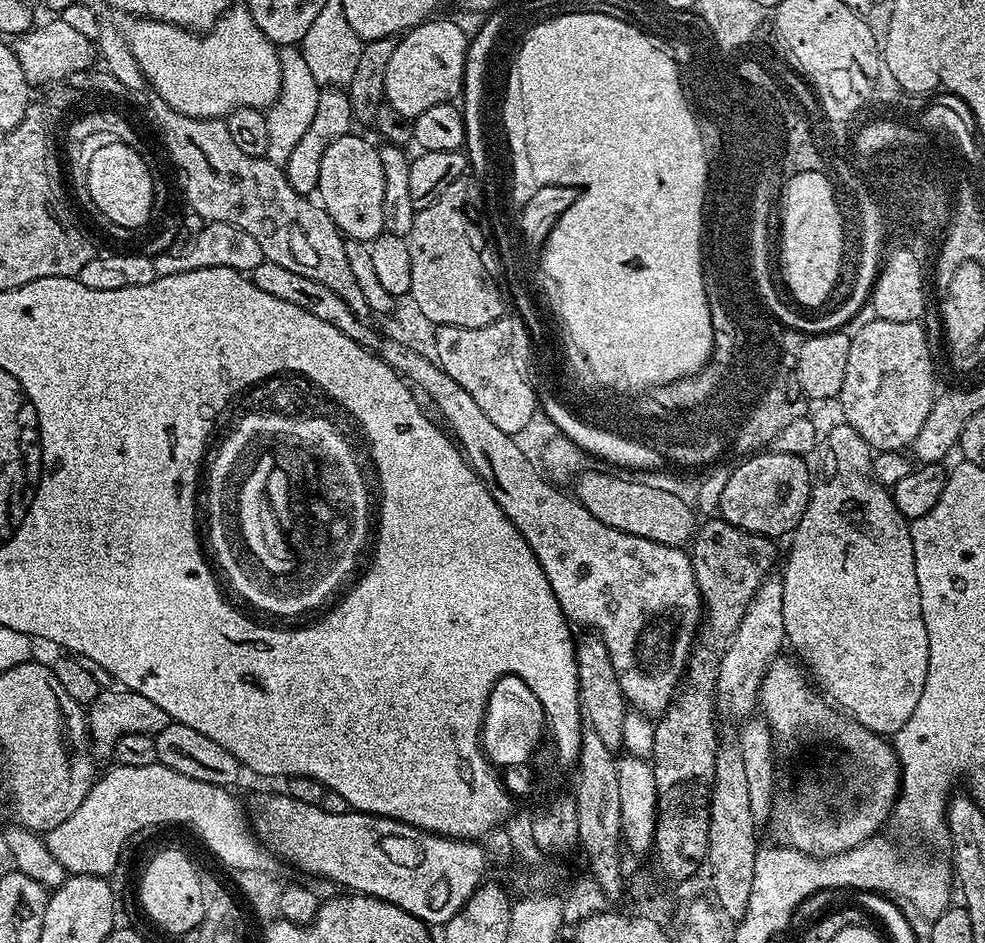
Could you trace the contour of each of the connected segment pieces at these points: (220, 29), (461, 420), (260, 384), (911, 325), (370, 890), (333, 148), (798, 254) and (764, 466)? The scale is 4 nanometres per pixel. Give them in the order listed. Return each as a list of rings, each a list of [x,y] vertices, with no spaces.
[[[233,3],[232,7],[224,13],[223,16],[216,19],[216,23],[211,28],[199,33],[193,32],[187,28],[180,28],[176,24],[167,24],[161,20],[146,20],[143,18],[124,18],[119,21],[118,27],[124,33],[125,40],[130,46],[130,51],[134,54],[134,61],[141,68],[142,74],[147,80],[147,87],[153,93],[157,92],[159,99],[163,103],[168,104],[176,112],[181,112],[187,116],[193,116],[199,120],[215,120],[217,118],[227,117],[228,113],[236,108],[259,108],[267,110],[272,107],[272,103],[278,98],[280,87],[282,86],[282,66],[280,65],[280,53],[277,45],[270,42],[270,38],[266,38],[266,34],[262,34],[262,30],[258,30],[258,22],[254,22],[254,18],[250,14],[250,10],[244,7],[243,3]]]
[[[391,338],[375,345],[374,351],[436,403],[465,459],[534,550],[565,616],[573,625],[581,624],[581,629],[594,630],[606,642],[625,700],[637,712],[663,714],[680,687],[702,624],[702,601],[691,555],[683,547],[650,542],[650,538],[638,538],[598,522],[569,493],[559,492],[559,487],[528,461],[516,445],[517,437],[498,430],[478,402],[443,372],[432,356],[418,354]]]
[[[272,368],[272,372],[264,372],[264,376],[256,376],[256,380],[248,380],[248,384],[240,384],[240,388],[232,388],[226,416],[232,422],[250,415],[266,415],[268,413],[285,414],[297,412],[307,413],[307,417],[316,412],[316,416],[324,416],[321,423],[327,424],[332,432],[339,436],[341,443],[354,440],[354,421],[350,410],[344,405],[339,394],[323,388],[319,382],[307,383],[301,372],[295,368]]]
[[[869,319],[869,324],[854,332],[850,342],[850,358],[846,358],[846,378],[842,378],[842,390],[838,405],[844,411],[843,423],[850,425],[874,450],[898,452],[907,449],[912,439],[922,430],[926,414],[938,395],[936,376],[932,373],[932,352],[928,349],[928,336],[920,322],[886,322]]]
[[[290,794],[262,797],[250,808],[250,824],[256,839],[273,857],[281,856],[312,876],[325,876],[341,884],[344,887],[341,889],[349,893],[390,902],[429,926],[445,926],[462,910],[485,879],[484,867],[490,862],[479,843],[454,840],[450,836],[440,836],[401,820],[375,816],[369,812],[349,810],[344,814],[328,814],[319,804],[298,802]]]
[[[356,135],[343,136],[326,146],[326,154],[322,154],[322,170],[318,170],[318,200],[347,239],[371,242],[384,232],[382,194],[386,194],[386,178],[382,174],[380,148]]]
[[[813,170],[811,172],[794,173],[789,178],[786,190],[786,210],[778,214],[780,220],[780,268],[784,271],[784,284],[793,296],[797,305],[808,310],[816,310],[819,304],[829,303],[828,295],[836,288],[836,279],[840,276],[840,263],[845,263],[845,236],[840,232],[840,219],[838,212],[841,205],[832,194],[835,187],[827,188],[822,178],[824,172]]]
[[[771,450],[757,451],[747,458],[728,473],[726,486],[720,492],[719,519],[759,536],[787,537],[806,514],[810,502],[814,472],[808,469],[809,461]]]

